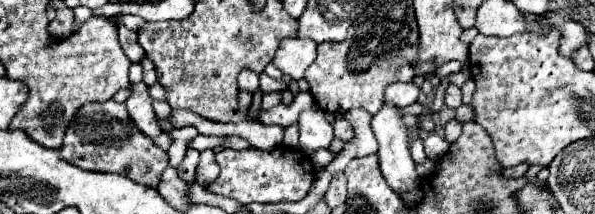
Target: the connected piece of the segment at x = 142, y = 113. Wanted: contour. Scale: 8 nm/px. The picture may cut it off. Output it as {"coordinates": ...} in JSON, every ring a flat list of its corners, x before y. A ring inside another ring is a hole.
{"coordinates":[[136,82,136,84,130,84,128,86,130,90,130,96,128,100,124,102,126,108,128,108,128,114,130,118,134,120,134,124,150,138,154,136,160,136,162,128,158,124,158,116,154,112,154,106,152,106,152,96,148,92,148,86,144,82]]}

